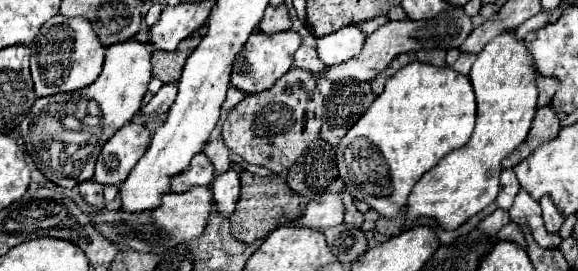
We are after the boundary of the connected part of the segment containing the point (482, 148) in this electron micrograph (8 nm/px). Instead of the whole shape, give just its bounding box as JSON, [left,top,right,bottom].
[408,30,538,230]

